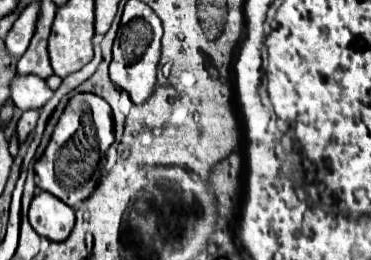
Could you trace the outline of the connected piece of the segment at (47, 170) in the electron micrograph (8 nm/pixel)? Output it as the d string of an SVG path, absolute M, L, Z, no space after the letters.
M84 92L74 94L66 104L44 154L34 164L38 186L66 202L70 208L78 208L78 204L94 192L100 180L100 158L112 142L114 124L106 100Z

